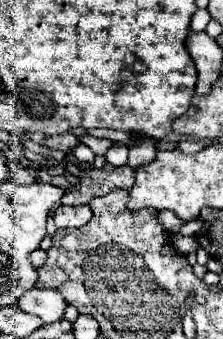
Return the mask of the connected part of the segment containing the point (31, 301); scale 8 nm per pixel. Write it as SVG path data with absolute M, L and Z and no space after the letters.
M29 289L21 299L19 299L19 309L31 315L37 315L43 323L55 323L63 319L67 303L61 297L59 291L53 289Z

